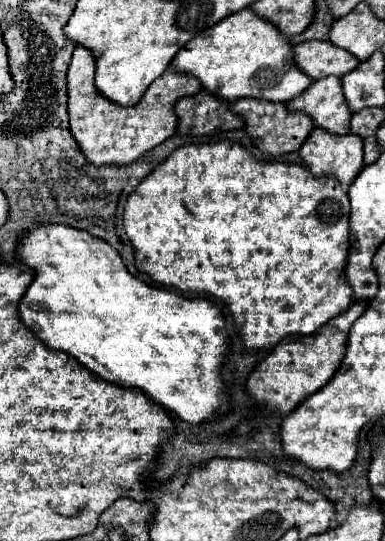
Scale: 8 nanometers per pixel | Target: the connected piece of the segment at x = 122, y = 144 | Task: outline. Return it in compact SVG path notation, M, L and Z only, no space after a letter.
M78 45L74 49L72 63L68 69L70 131L74 139L78 141L86 159L90 159L90 163L94 165L132 163L154 145L172 137L178 125L178 117L174 111L176 101L184 95L194 95L202 89L200 81L194 75L168 69L148 87L148 91L144 93L144 97L140 99L136 107L122 107L106 99L102 93L98 93L94 85L94 75L96 75L96 63L94 63L92 51L88 47Z

